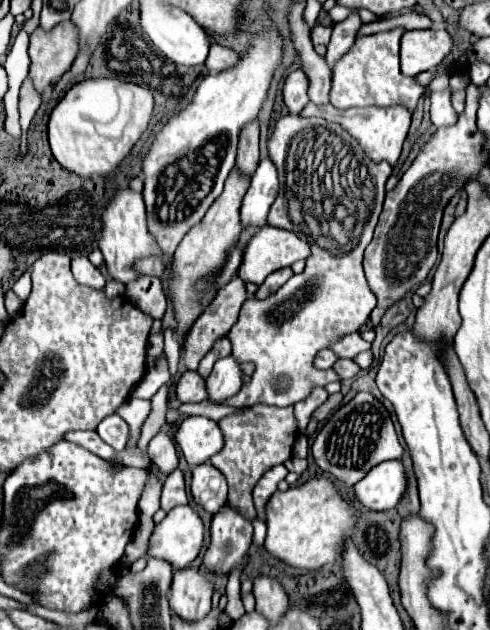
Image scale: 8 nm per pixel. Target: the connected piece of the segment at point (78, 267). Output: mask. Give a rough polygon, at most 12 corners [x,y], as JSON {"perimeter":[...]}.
{"perimeter":[[85,256],[71,262],[79,284],[93,290],[105,286],[101,274]]}

